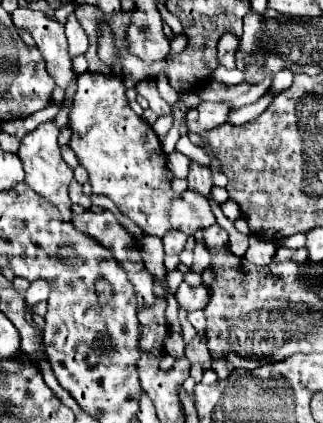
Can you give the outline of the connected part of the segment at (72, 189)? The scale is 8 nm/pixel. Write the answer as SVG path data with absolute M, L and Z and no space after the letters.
M71 181L71 185L69 185L69 197L71 197L73 203L83 205L85 209L91 209L91 203L89 201L83 201L87 197L85 197L85 193L83 193L83 189L81 189L81 185L77 181Z

